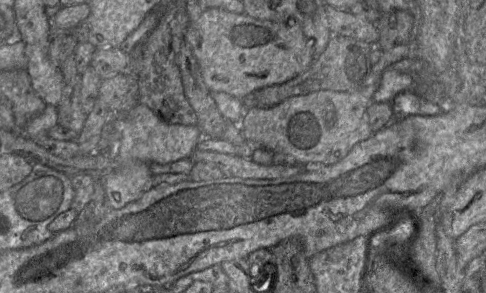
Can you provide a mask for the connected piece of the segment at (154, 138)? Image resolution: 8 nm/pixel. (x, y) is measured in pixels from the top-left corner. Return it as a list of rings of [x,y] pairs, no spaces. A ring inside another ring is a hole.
[[[137,103],[129,112],[119,117],[123,117],[123,122],[122,139],[119,141],[116,157],[118,167],[100,179],[111,209],[127,206],[154,187],[154,175],[149,169],[149,163],[167,164],[190,158],[204,136],[198,125],[166,123],[141,103]]]

